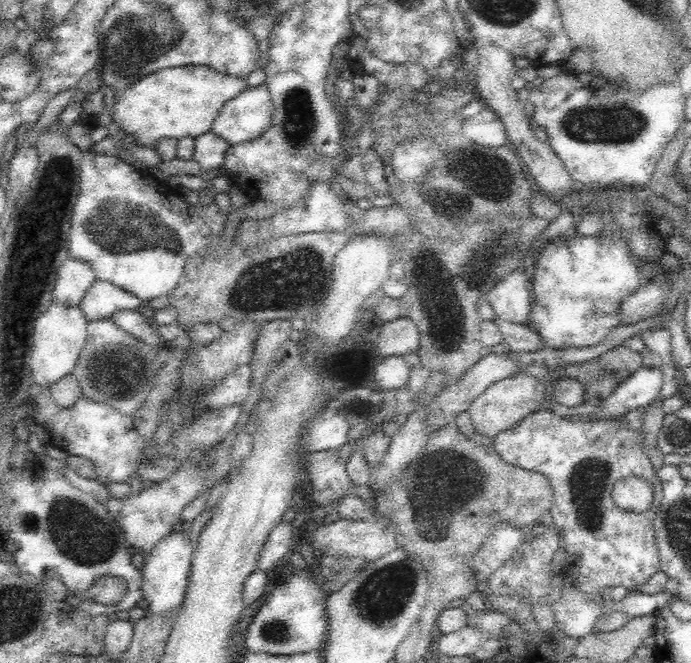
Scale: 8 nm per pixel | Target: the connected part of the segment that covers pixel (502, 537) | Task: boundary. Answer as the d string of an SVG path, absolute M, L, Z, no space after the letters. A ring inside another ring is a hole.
M506 524L499 525L472 558L472 573L476 580L490 577L526 538L524 530Z

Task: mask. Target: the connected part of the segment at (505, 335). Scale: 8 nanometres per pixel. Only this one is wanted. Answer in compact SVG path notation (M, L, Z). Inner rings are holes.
M496 320L502 341L508 343L512 353L536 352L544 348L544 339L528 323L514 323Z

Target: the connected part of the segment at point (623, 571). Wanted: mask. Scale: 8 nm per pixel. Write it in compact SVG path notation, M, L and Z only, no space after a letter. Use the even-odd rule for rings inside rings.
M542 408L532 414L529 414L527 417L524 417L516 426L505 430L504 432L500 432L494 437L494 441L492 446L494 450L506 461L513 465L518 465L520 468L524 468L526 470L532 470L543 474L549 481L550 486L553 490L553 503L551 506L551 516L552 524L558 530L560 535L559 540L559 548L557 550L556 556L560 556L562 560L565 561L565 572L571 576L571 579L578 585L580 590L584 591L584 594L588 595L590 600L594 602L599 602L599 604L607 605L602 597L604 594L604 590L606 588L614 588L614 586L625 586L629 591L632 591L634 588L638 588L638 586L642 586L644 582L648 582L652 575L656 574L656 572L660 571L660 555L659 549L657 548L657 544L655 543L656 534L653 528L653 520L658 512L658 506L661 504L662 496L663 496L663 488L660 479L658 478L657 471L654 469L652 462L648 456L647 451L643 448L644 444L642 444L644 440L642 440L642 432L641 429L633 430L628 429L626 423L624 423L623 418L618 418L618 420L590 420L590 421L579 421L573 422L570 420L566 420L565 417L560 417L551 411L550 409ZM628 476L636 476L636 477L644 477L650 482L652 482L652 486L654 489L653 502L650 505L648 510L645 510L644 513L635 513L632 511L625 511L621 508L618 508L615 505L615 502L612 500L611 492L613 489L613 484L617 480L621 478L628 478Z

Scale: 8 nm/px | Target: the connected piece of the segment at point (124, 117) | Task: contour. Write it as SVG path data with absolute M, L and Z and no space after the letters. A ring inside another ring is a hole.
M186 65L147 74L115 94L111 107L113 124L134 138L140 147L153 147L164 138L196 138L210 132L225 102L247 89L246 79L234 78L208 66Z

